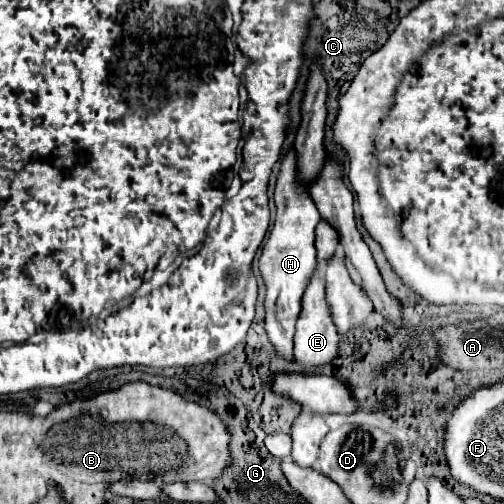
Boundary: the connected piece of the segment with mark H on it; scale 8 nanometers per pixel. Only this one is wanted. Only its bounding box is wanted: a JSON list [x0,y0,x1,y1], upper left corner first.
[258,151,320,361]

